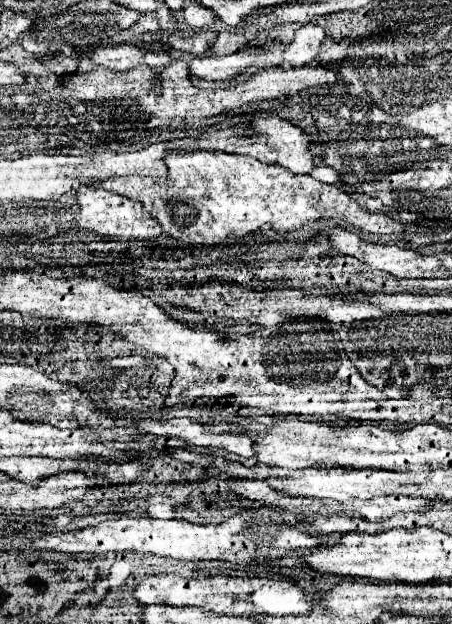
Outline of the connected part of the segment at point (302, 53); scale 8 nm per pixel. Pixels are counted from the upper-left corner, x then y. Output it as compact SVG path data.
M305 24L297 34L295 40L283 52L285 64L289 68L303 68L317 60L319 46L325 38L325 32L319 24Z

